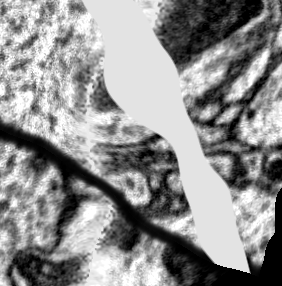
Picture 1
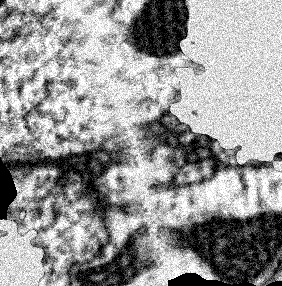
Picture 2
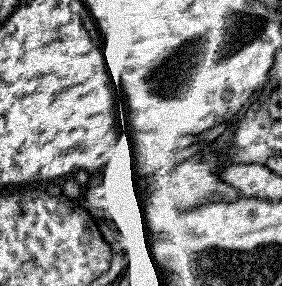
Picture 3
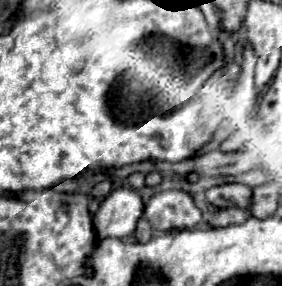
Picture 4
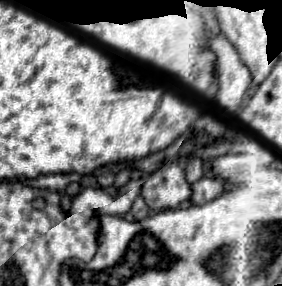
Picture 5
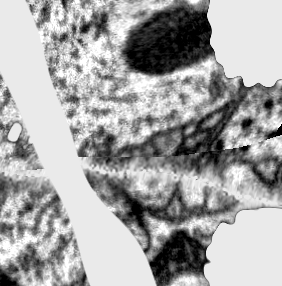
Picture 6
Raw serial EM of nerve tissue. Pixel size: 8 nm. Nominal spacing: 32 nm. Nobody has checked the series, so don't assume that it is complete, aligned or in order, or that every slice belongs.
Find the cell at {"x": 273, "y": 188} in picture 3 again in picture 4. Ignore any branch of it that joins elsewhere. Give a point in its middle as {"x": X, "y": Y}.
{"x": 227, "y": 196}

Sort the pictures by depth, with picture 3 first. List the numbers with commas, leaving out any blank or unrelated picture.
3, 6, 2, 5, 1, 4

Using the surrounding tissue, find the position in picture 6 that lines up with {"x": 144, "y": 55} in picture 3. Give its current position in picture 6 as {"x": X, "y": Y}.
{"x": 122, "y": 32}

